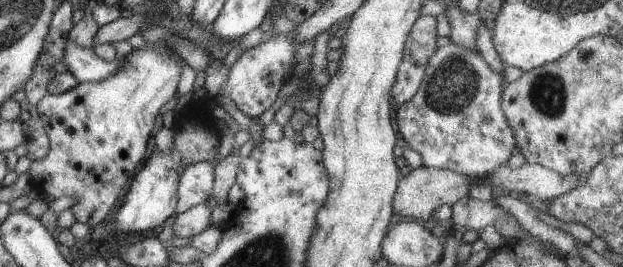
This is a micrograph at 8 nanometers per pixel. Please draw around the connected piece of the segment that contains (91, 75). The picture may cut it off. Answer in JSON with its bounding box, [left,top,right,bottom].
[60,40,122,82]

